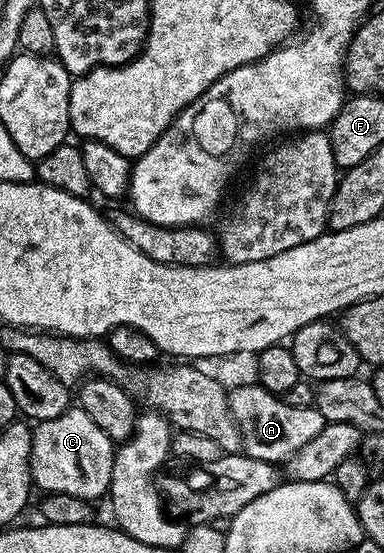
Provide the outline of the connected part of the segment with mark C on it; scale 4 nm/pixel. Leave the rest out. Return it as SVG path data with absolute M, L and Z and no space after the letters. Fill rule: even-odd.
M74 405L51 420L39 422L33 428L30 478L42 493L68 493L89 501L98 501L110 490L115 443L84 413Z

